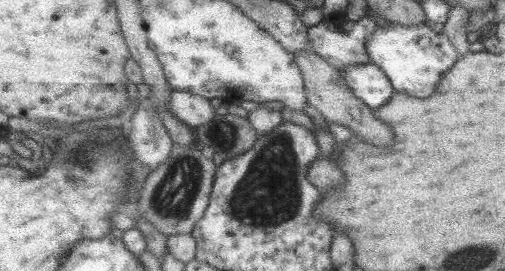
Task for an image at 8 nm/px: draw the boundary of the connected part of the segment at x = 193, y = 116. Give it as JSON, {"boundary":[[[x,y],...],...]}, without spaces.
{"boundary":[[[180,89],[174,90],[169,103],[172,113],[195,130],[214,120],[218,114],[210,99]]]}

